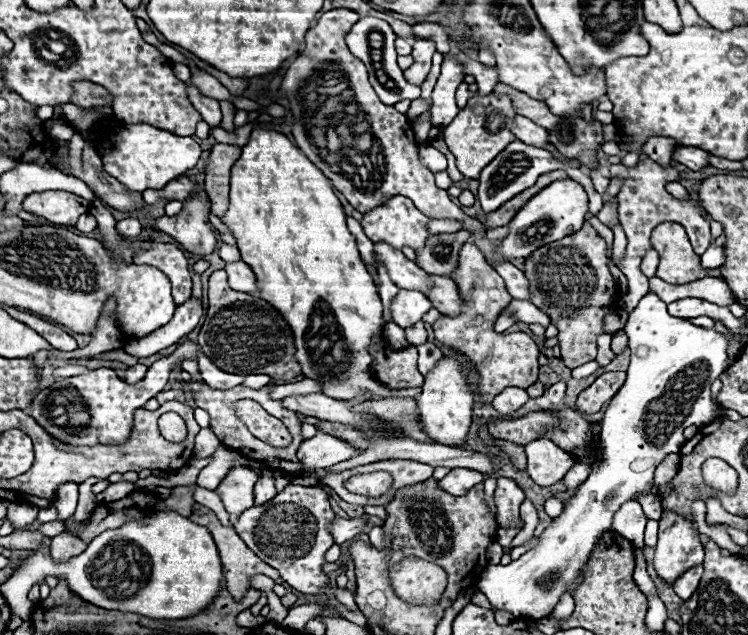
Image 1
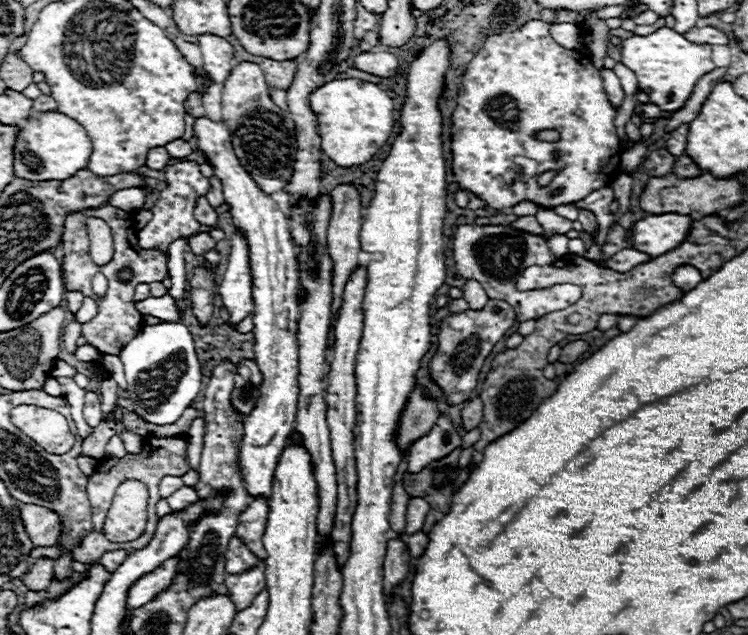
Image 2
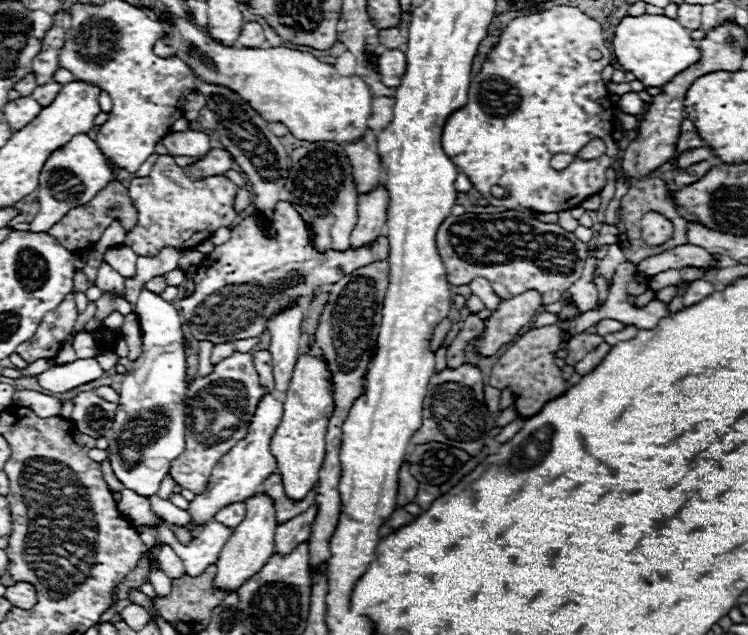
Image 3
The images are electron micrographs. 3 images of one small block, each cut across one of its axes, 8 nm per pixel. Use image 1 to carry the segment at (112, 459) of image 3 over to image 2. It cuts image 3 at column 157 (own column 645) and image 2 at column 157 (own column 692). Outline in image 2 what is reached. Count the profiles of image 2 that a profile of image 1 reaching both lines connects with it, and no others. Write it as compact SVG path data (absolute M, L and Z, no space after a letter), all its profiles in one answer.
M164 322L156 326L142 326L128 346L120 352L124 366L132 412L150 424L172 424L194 402L200 392L200 362L194 340L188 328L180 322Z

